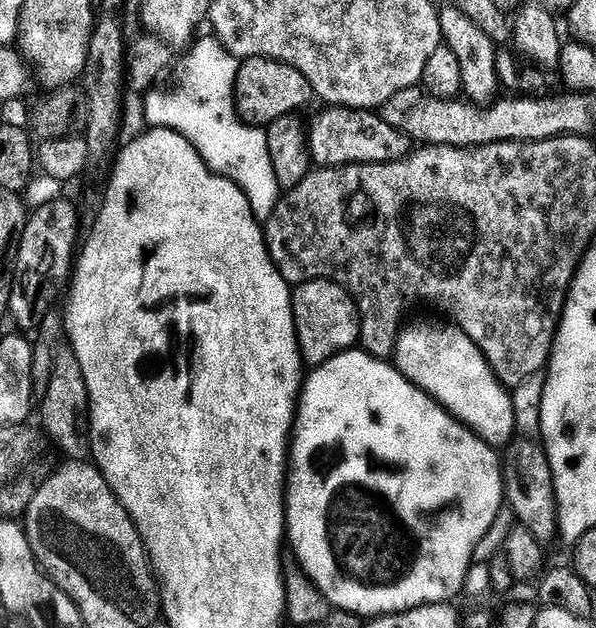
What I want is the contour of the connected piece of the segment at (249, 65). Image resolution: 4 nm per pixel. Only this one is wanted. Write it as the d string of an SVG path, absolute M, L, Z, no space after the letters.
M261 58L241 60L239 73L235 81L234 99L238 116L247 126L267 129L285 115L293 115L301 112L301 107L308 106L310 99L313 100L314 98L315 93L310 87L308 77L304 77L304 73L300 73L300 69L296 69L292 65L281 63L275 59Z

